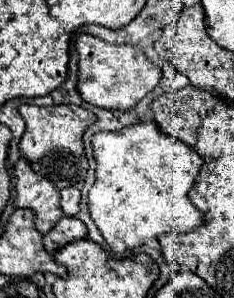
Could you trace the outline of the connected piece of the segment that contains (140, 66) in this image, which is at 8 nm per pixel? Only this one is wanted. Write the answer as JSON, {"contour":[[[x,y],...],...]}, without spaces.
{"contour":[[[79,34],[75,38],[75,50],[79,54],[77,92],[91,106],[107,110],[131,110],[161,80],[161,70],[149,62],[145,54],[133,44],[115,46],[103,42],[101,38]]]}

